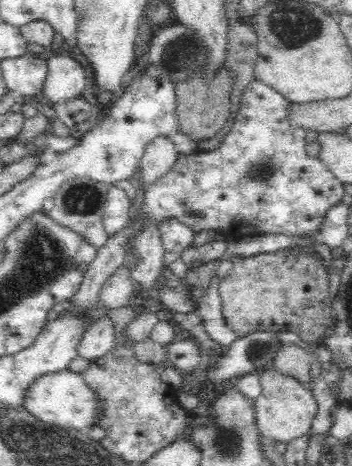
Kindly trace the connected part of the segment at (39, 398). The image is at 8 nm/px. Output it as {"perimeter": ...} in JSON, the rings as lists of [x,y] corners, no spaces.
{"perimeter":[[[58,371],[35,380],[27,392],[24,409],[36,419],[49,425],[87,432],[92,426],[99,426],[104,419],[104,401],[88,386],[84,377],[77,372]]]}

